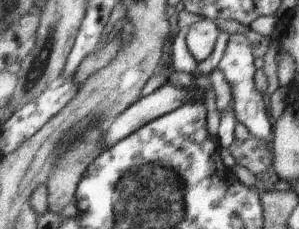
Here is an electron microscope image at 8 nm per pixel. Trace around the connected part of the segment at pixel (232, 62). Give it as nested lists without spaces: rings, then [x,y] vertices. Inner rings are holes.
[[[235,33],[229,36],[224,55],[220,59],[217,68],[223,71],[223,75],[231,85],[235,120],[240,121],[249,130],[250,136],[271,142],[274,138],[274,125],[271,124],[271,116],[267,112],[267,104],[265,104],[263,93],[259,92],[257,86],[255,86],[254,49],[246,34]]]

